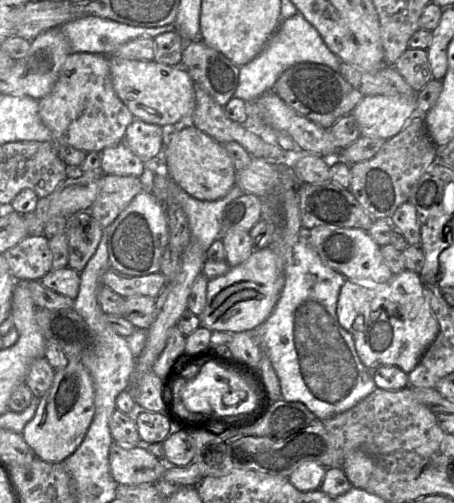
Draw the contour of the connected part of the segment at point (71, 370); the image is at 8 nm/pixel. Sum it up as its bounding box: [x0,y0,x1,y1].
[22,359,95,463]

